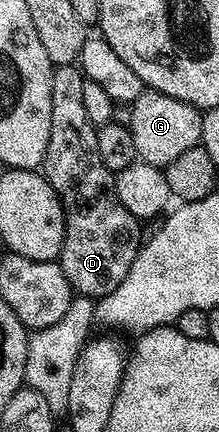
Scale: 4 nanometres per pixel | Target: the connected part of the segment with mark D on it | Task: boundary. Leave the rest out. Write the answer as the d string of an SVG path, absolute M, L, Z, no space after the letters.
M77 63L57 65L52 74L52 134L48 138L48 150L41 167L46 181L60 198L66 219L64 242L57 262L73 291L79 296L91 298L112 294L112 290L116 290L116 286L128 278L128 270L132 270L132 262L136 262L138 250L144 243L143 225L126 209L116 194L115 173L110 172L104 162L100 162L100 150L96 150L97 137L97 127L84 111L84 77L81 67Z

